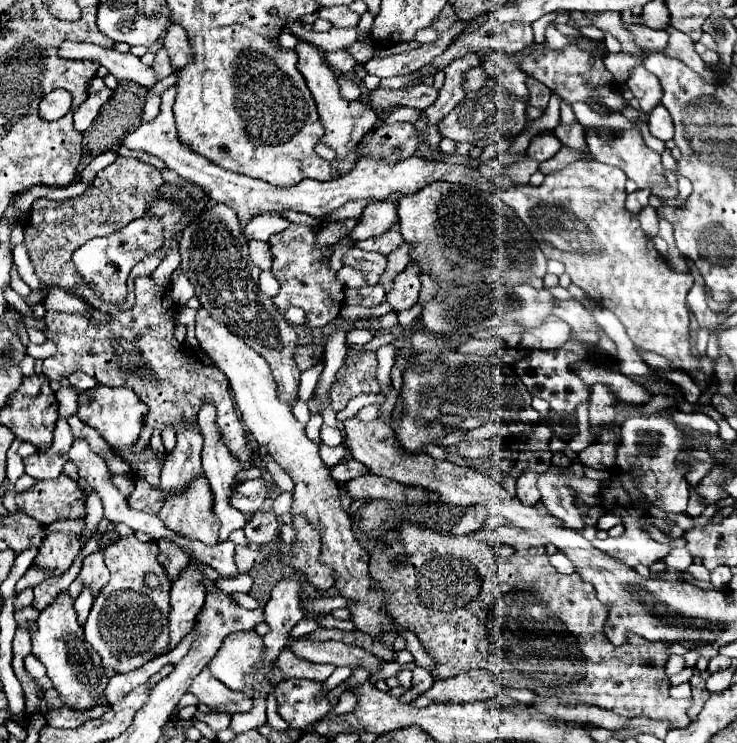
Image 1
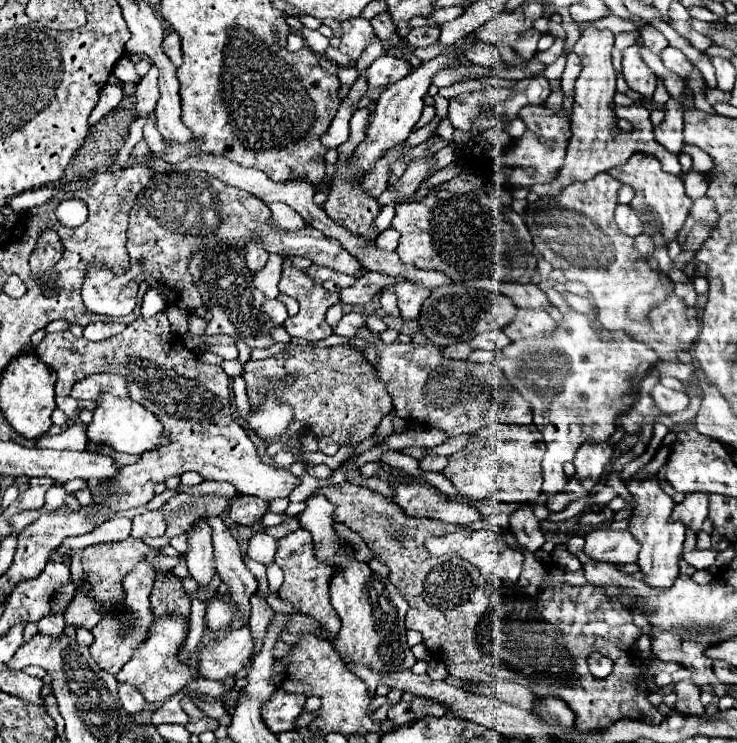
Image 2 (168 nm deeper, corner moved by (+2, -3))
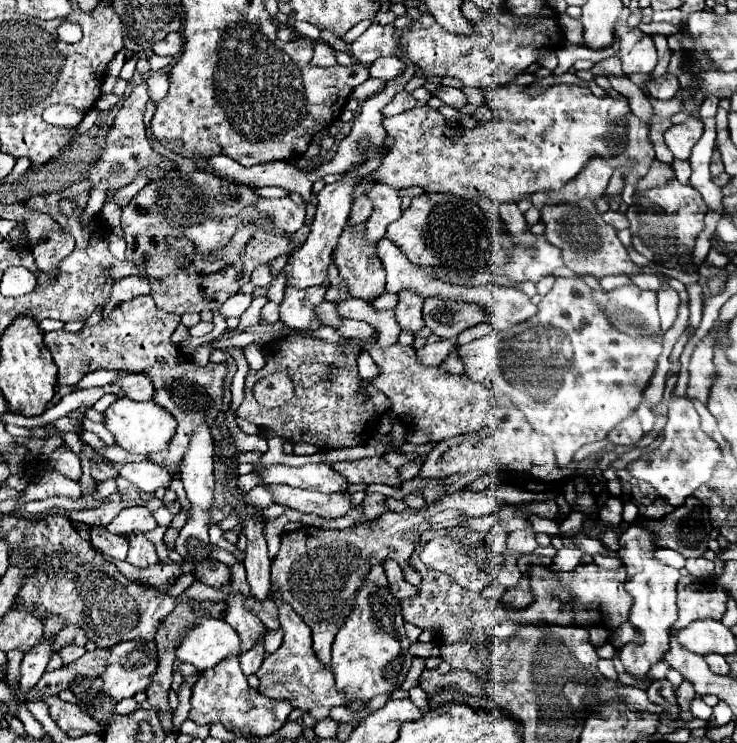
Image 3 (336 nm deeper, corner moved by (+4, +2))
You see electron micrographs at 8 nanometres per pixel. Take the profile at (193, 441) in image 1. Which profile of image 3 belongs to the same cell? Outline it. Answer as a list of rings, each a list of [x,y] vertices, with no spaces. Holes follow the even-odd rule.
[[[135,532],[135,536],[131,538],[127,562],[137,568],[147,568],[147,566],[159,562],[159,558],[155,554],[155,546],[145,538],[143,532]]]

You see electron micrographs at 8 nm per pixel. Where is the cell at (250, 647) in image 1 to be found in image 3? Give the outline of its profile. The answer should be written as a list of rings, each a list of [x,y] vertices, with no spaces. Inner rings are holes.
[[[201,618],[177,648],[177,658],[193,664],[199,672],[215,666],[229,654],[241,654],[241,640],[225,620],[215,618]]]

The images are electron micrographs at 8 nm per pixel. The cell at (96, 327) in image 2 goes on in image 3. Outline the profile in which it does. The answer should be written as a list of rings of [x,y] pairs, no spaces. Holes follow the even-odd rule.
[[[130,276],[121,279],[113,286],[111,298],[105,306],[105,316],[121,302],[131,300],[140,295],[150,294],[151,287],[147,279]]]

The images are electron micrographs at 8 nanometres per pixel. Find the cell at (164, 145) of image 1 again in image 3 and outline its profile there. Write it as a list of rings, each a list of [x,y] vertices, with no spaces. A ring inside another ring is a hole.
[[[259,266],[255,268],[255,272],[251,274],[251,282],[255,286],[267,286],[271,282],[271,272],[269,272],[269,266]]]

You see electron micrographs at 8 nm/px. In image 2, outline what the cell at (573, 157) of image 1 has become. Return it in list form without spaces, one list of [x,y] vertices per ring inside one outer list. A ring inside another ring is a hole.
[[[585,29],[579,37],[579,41],[575,43],[573,51],[579,55],[581,59],[581,75],[575,83],[575,101],[573,101],[573,113],[571,113],[571,139],[567,143],[565,149],[565,165],[561,167],[561,171],[557,173],[557,177],[551,183],[543,183],[543,185],[533,185],[531,189],[539,195],[539,197],[553,197],[557,195],[565,185],[577,181],[587,181],[597,173],[609,171],[611,167],[621,165],[625,159],[631,157],[633,151],[643,149],[643,153],[655,155],[661,163],[663,169],[683,177],[685,173],[679,167],[677,155],[669,153],[665,147],[661,147],[655,137],[653,137],[653,125],[647,123],[647,129],[641,131],[621,131],[615,123],[615,103],[613,103],[613,95],[615,95],[615,69],[611,65],[611,49],[613,49],[613,33],[611,31],[597,31],[597,29]]]

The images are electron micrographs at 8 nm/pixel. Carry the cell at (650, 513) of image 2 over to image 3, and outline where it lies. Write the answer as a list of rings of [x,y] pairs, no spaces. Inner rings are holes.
[[[639,520],[629,524],[629,528],[621,534],[619,544],[621,544],[621,548],[617,554],[623,560],[623,564],[627,566],[625,590],[635,600],[629,622],[635,624],[645,638],[645,642],[641,646],[631,644],[631,646],[625,646],[623,650],[619,650],[619,658],[623,662],[625,672],[629,676],[633,676],[635,680],[653,680],[653,678],[649,678],[649,670],[655,662],[661,662],[663,654],[669,650],[669,630],[673,628],[673,624],[677,620],[675,596],[677,596],[677,580],[681,574],[679,574],[679,570],[667,568],[665,564],[655,560],[655,556],[653,556],[653,552],[657,550],[655,538],[649,530],[645,530],[639,524]]]

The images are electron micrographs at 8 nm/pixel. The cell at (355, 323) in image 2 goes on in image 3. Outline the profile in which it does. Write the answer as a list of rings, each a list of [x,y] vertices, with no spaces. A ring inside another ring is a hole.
[[[323,300],[317,308],[315,308],[315,314],[317,314],[317,320],[323,322],[323,326],[339,326],[339,322],[343,320],[337,312],[337,304],[335,302],[327,302]]]

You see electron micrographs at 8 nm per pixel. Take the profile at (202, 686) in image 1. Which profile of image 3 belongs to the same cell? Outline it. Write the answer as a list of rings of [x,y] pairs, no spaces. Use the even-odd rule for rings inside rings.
[[[121,642],[111,648],[105,672],[99,676],[103,680],[99,694],[119,702],[135,696],[137,692],[145,692],[155,668],[155,644]]]

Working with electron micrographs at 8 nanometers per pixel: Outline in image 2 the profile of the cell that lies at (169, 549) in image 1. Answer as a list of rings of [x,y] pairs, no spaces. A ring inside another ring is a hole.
[[[157,569],[155,585],[151,591],[151,607],[155,611],[155,619],[159,619],[161,615],[167,615],[167,613],[189,615],[191,599],[183,591],[183,583],[173,573],[173,569],[169,569],[169,571]]]

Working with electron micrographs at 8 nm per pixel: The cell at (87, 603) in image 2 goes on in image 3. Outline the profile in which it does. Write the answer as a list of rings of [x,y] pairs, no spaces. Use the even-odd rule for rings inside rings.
[[[67,626],[63,628],[57,636],[55,636],[55,642],[53,642],[53,652],[59,652],[63,646],[67,644],[77,644],[77,646],[85,646],[87,644],[87,636],[85,636],[85,630],[79,628],[79,626]]]

